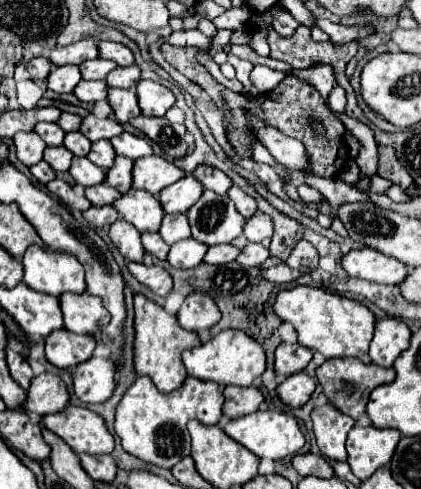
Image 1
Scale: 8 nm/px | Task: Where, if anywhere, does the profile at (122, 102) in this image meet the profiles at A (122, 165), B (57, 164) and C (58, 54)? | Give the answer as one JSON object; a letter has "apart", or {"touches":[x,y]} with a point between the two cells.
{"A":"apart","B":"apart","C":"apart"}

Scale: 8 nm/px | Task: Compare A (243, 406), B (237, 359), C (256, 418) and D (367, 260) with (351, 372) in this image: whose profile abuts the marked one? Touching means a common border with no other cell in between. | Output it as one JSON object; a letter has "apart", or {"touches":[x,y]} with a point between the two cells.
{"A":"apart","B":"apart","C":"apart","D":"apart"}

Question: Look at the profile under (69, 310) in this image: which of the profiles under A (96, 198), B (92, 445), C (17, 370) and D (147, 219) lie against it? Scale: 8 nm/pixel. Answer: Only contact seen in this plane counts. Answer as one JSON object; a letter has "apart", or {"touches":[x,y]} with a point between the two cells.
{"A":"apart","B":"apart","C":"apart","D":"apart"}

